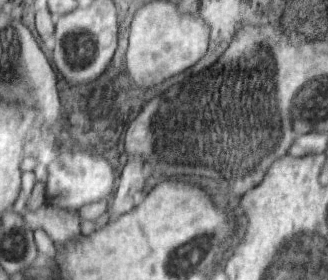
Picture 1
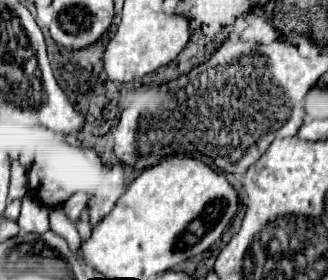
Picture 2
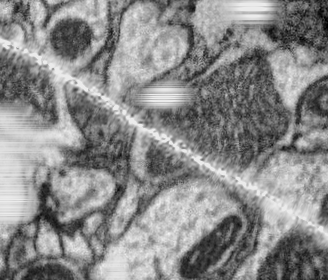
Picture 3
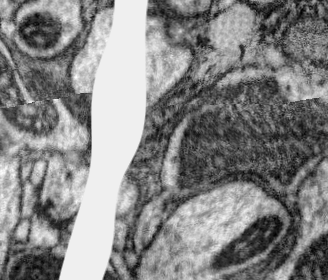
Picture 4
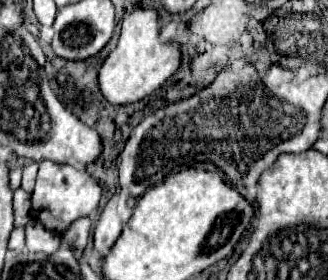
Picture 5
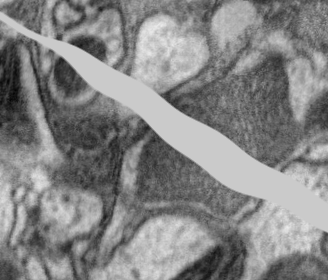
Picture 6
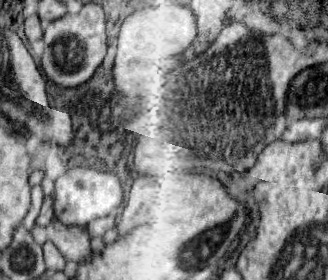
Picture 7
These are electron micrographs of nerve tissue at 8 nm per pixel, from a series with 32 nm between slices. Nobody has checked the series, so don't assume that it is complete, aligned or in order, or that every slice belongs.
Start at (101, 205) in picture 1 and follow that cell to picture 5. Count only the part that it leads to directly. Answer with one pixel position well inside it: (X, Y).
(78, 235)

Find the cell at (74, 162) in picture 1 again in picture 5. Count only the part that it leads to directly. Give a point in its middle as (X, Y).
(63, 193)

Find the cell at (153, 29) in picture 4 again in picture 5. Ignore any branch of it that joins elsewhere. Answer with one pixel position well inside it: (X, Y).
(141, 62)

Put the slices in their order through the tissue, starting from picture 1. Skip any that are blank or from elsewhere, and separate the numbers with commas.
1, 7, 6, 3, 2, 4, 5

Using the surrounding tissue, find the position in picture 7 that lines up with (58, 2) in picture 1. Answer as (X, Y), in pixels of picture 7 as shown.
(47, 9)

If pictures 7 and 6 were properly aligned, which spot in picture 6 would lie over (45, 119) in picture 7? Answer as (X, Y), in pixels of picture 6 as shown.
(28, 139)

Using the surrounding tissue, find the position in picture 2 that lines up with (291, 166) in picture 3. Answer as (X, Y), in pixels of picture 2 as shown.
(292, 155)

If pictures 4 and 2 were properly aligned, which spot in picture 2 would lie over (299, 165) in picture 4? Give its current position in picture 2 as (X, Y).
(251, 144)

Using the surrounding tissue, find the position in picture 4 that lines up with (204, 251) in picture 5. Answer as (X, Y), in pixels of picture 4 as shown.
(236, 255)

